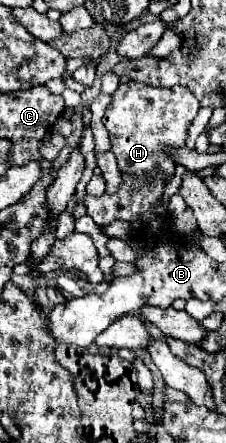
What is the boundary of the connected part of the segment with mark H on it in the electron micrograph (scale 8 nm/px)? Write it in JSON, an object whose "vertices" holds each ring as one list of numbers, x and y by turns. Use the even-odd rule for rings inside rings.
{"vertices":[[134,80,120,84,112,94,112,102,102,118,110,134,112,152,118,160,120,172,132,174,134,178,162,178,168,184,176,170,176,162,168,154,168,148,186,146,188,126,196,118,198,110,200,102,184,86,154,88]]}

